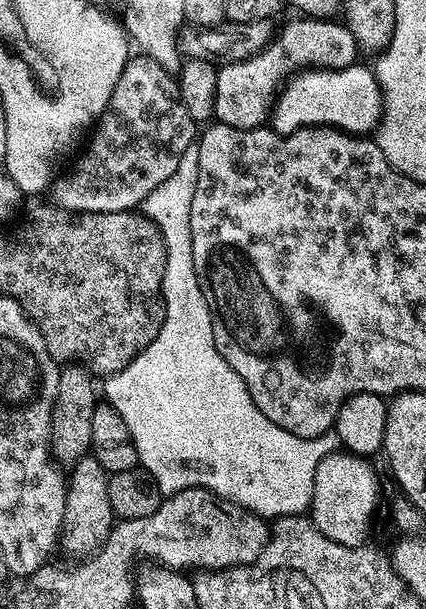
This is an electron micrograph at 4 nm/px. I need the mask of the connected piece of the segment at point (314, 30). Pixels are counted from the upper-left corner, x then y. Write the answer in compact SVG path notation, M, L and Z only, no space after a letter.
M309 16L299 20L303 21L291 21L284 29L282 26L265 51L219 69L214 115L218 124L238 129L260 128L268 120L277 94L288 79L300 71L347 69L356 64L357 46L346 24Z

